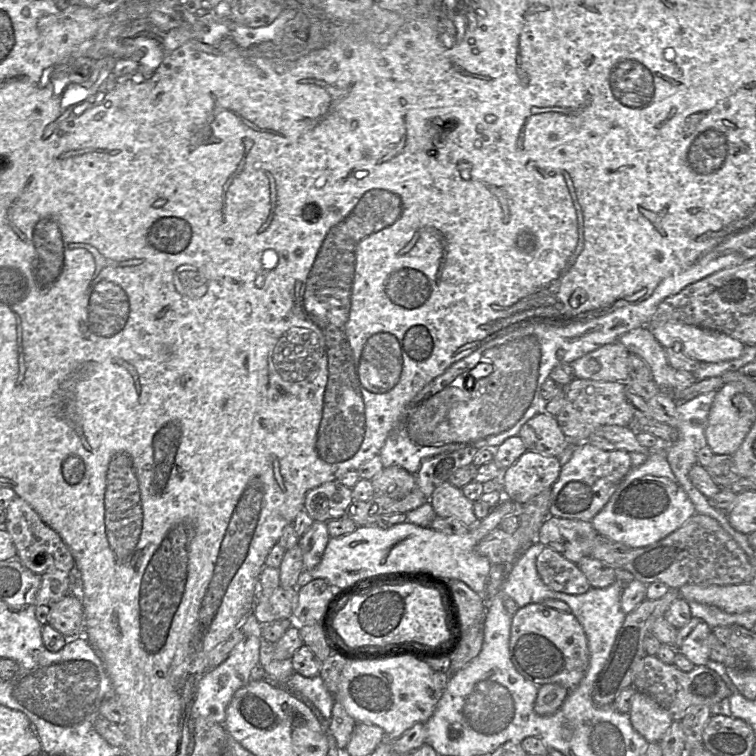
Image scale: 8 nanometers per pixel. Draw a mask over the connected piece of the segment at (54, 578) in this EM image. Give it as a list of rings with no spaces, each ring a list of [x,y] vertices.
[[[54,572],[41,575],[41,585],[36,594],[35,616],[43,626],[48,624],[48,615],[54,604],[70,593],[69,572]]]

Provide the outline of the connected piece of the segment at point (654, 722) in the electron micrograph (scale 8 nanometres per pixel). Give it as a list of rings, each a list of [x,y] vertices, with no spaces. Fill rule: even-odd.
[[[636,691],[632,697],[629,717],[632,727],[647,742],[658,743],[670,727],[670,714],[647,694]]]

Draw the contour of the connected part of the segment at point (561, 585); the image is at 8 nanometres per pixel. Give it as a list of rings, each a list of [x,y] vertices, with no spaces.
[[[545,547],[536,560],[543,583],[556,592],[569,595],[586,593],[591,585],[577,564],[552,548]]]

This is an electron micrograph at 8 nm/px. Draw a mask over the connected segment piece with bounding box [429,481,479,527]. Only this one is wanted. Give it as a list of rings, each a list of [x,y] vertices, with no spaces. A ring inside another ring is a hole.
[[[449,481],[438,486],[429,501],[437,516],[456,518],[466,527],[473,527],[479,522],[473,511],[474,502]]]

